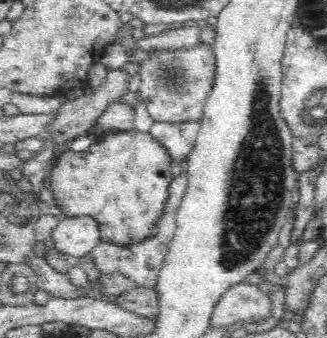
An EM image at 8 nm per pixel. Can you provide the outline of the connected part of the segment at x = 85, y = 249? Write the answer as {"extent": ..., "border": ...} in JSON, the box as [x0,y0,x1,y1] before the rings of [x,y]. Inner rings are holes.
{"extent":[51,215,101,257],"border":[[[90,215],[63,216],[51,234],[56,249],[77,257],[86,256],[101,239],[100,223]]]}

